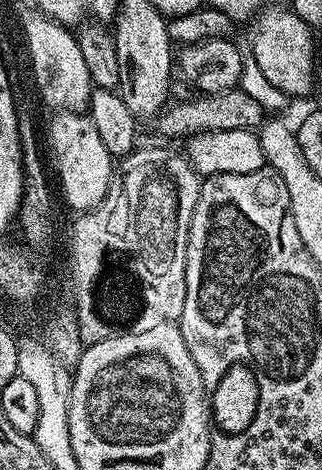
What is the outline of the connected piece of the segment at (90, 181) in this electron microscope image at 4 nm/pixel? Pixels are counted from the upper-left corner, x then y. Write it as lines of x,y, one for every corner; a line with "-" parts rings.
56,112
48,126
48,138
56,153
56,170
60,173
62,198
75,209
92,210
104,199
114,173
113,156
102,144
98,131
88,116

